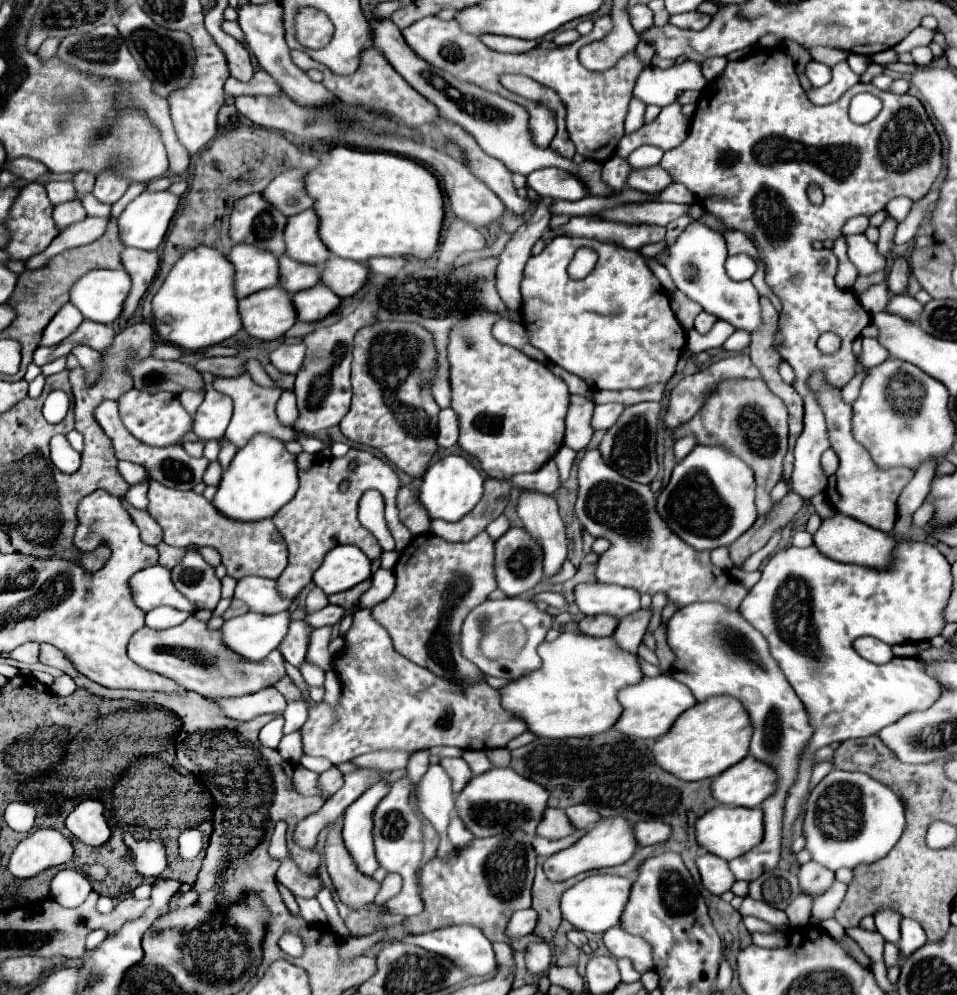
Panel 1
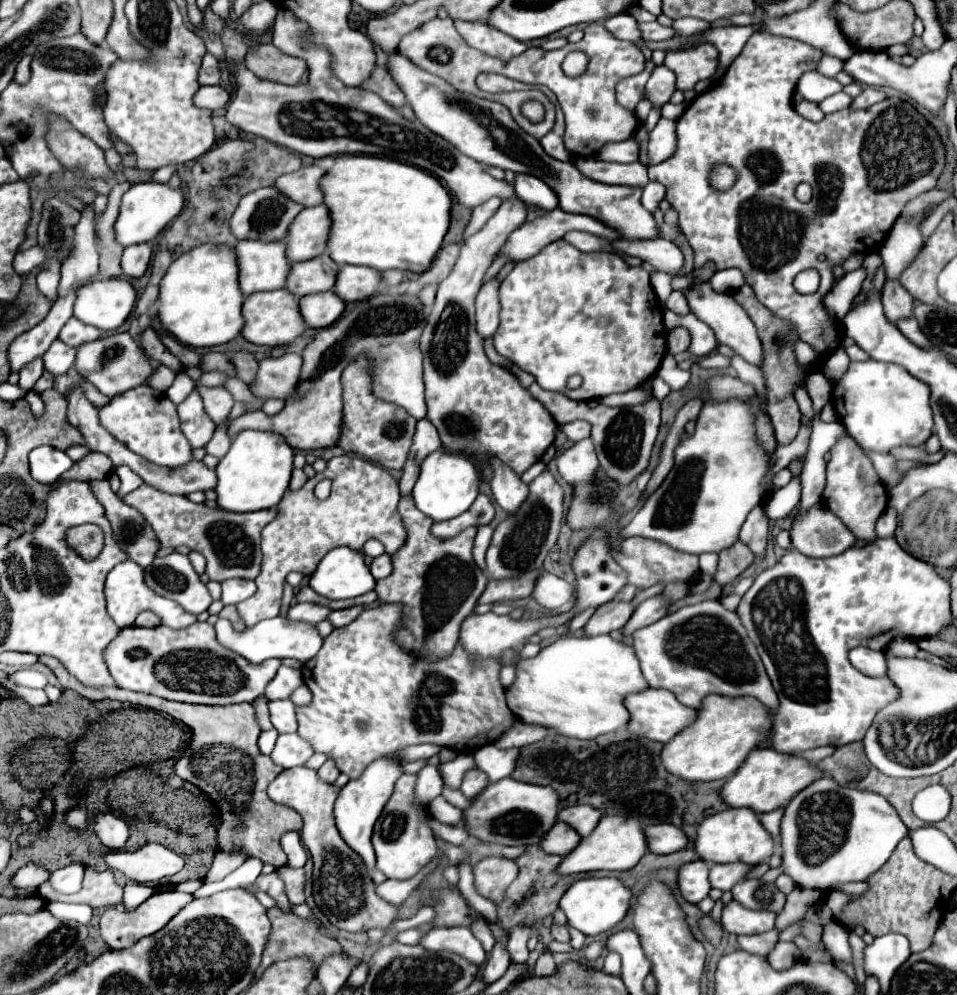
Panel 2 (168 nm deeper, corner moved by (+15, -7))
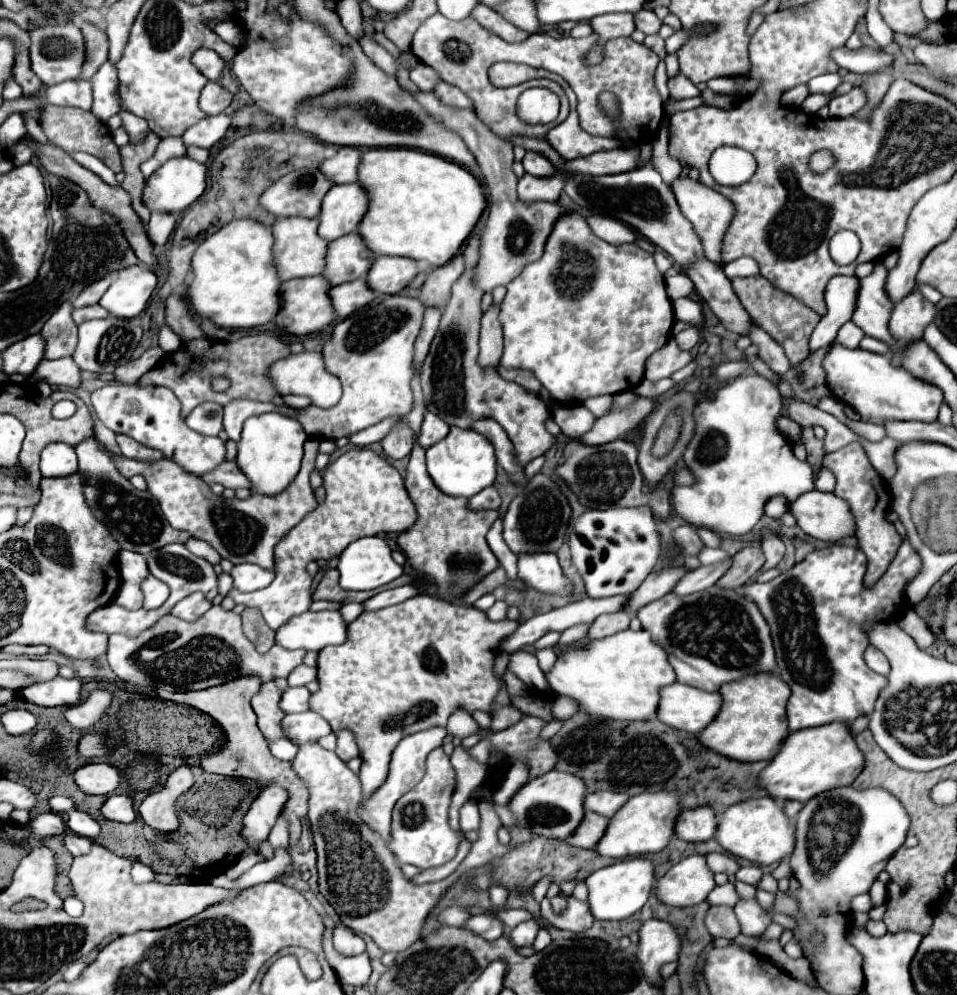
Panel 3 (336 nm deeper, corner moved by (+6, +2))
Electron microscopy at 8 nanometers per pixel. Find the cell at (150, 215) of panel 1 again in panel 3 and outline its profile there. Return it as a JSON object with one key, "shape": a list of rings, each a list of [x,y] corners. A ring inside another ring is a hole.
{"shape":[[[188,157],[166,161],[158,171],[154,171],[142,191],[142,201],[150,211],[158,213],[182,213],[188,205],[192,205],[206,189],[206,167],[202,163],[196,163]]]}

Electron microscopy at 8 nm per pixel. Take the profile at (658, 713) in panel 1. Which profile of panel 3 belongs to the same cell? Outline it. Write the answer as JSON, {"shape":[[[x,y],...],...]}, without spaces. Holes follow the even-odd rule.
{"shape":[[[672,683],[660,689],[656,719],[686,733],[700,733],[718,713],[720,693],[706,693],[690,685]]]}

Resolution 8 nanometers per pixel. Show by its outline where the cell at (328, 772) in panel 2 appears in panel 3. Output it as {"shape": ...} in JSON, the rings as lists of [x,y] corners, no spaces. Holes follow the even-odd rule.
{"shape":[[[338,731],[336,737],[338,737],[336,755],[338,755],[344,763],[348,763],[350,759],[358,757],[358,747],[356,747],[356,741],[354,741],[354,737],[352,737],[350,731]]]}

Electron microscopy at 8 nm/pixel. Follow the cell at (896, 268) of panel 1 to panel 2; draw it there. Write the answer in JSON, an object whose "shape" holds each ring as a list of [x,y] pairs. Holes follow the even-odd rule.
{"shape":[[[885,282],[881,290],[881,302],[885,306],[885,318],[891,324],[897,324],[901,318],[913,316],[913,296],[901,286],[901,282]]]}

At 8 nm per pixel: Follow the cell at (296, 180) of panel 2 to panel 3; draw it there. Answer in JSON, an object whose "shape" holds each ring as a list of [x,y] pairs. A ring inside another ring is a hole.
{"shape":[[[340,147],[338,153],[332,159],[326,159],[320,163],[320,173],[332,181],[334,185],[354,183],[356,181],[356,167],[360,163],[360,149],[354,147]]]}

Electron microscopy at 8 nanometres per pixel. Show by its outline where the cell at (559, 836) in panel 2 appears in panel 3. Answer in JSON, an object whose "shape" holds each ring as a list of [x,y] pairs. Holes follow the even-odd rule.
{"shape":[[[586,811],[578,829],[566,841],[570,841],[570,845],[574,845],[574,847],[594,849],[594,845],[600,841],[602,833],[606,831],[606,825],[608,825],[606,817],[598,817],[596,813]]]}

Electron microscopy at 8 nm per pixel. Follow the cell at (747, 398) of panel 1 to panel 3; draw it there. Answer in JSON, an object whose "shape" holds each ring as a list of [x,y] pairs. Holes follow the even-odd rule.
{"shape":[[[762,527],[762,551],[766,555],[766,563],[762,567],[762,571],[776,567],[782,557],[784,557],[784,543],[780,541],[780,537],[776,537],[776,533],[770,527]]]}

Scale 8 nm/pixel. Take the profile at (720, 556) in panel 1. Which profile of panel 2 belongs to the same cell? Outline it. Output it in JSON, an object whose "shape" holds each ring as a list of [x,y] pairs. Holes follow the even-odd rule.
{"shape":[[[705,552],[705,554],[699,554],[699,566],[701,566],[701,570],[703,572],[707,572],[707,574],[715,574],[715,570],[717,570],[717,560],[719,560],[719,556],[715,554],[715,552]]]}

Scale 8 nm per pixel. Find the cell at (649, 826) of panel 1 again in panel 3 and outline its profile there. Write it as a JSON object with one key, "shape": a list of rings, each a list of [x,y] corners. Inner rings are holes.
{"shape":[[[706,807],[682,811],[676,819],[674,833],[678,839],[688,843],[708,841],[716,833],[716,815],[712,809],[706,809]]]}

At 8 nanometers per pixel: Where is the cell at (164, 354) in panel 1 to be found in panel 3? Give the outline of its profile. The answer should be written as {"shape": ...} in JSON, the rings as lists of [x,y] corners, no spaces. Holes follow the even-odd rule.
{"shape":[[[200,403],[188,413],[186,425],[200,435],[218,435],[222,431],[222,405]]]}

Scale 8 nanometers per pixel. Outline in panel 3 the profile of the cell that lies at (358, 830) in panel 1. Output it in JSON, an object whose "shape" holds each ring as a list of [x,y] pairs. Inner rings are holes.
{"shape":[[[434,727],[434,729],[428,729],[428,731],[418,731],[414,735],[408,735],[404,737],[396,749],[392,751],[392,759],[390,759],[390,767],[388,767],[388,777],[386,781],[372,793],[372,797],[368,797],[364,803],[360,803],[358,807],[358,817],[370,827],[374,829],[384,841],[390,841],[390,813],[392,813],[392,807],[394,803],[398,801],[398,797],[402,797],[404,793],[408,793],[420,779],[422,779],[422,773],[424,773],[424,761],[426,761],[426,755],[436,749],[442,739],[446,737],[446,729],[442,727]]]}

